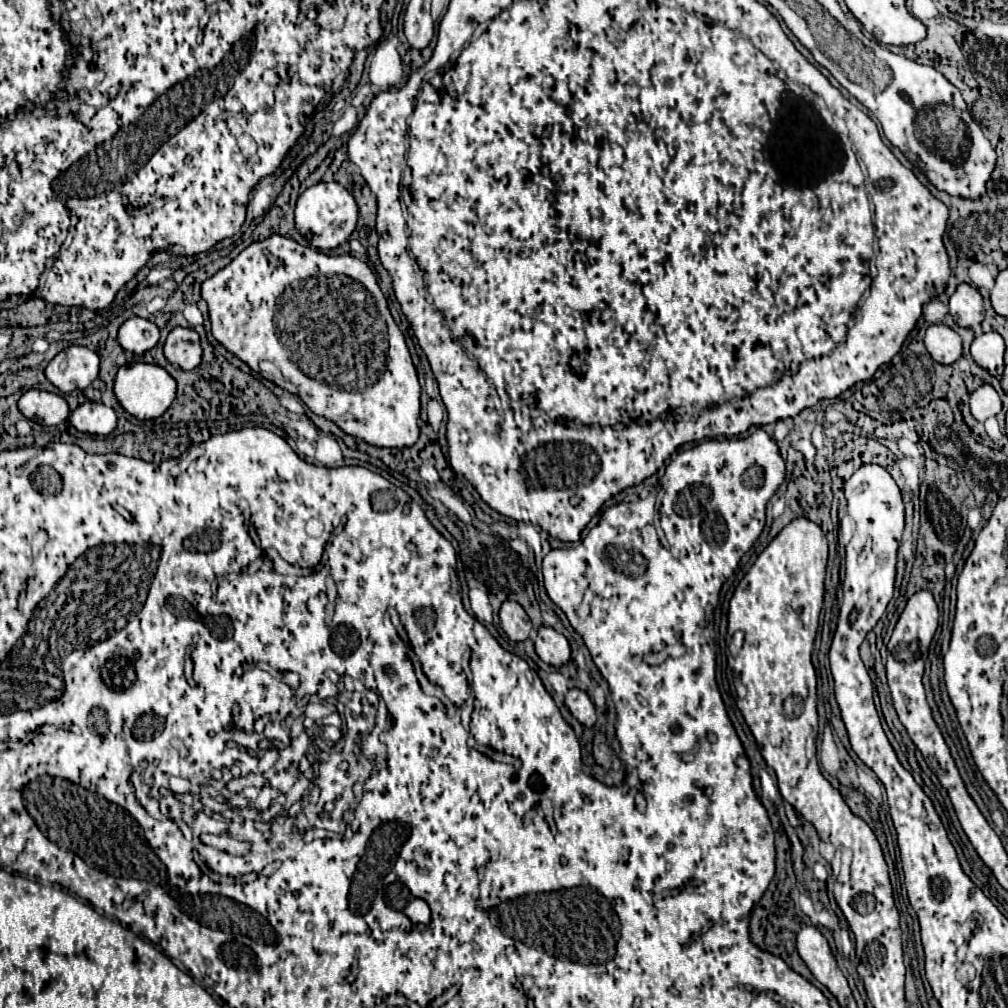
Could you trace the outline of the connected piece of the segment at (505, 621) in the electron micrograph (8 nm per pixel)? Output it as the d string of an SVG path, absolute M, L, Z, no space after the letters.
M506 601L500 609L500 625L512 641L526 641L532 631L532 623L526 611L516 601Z

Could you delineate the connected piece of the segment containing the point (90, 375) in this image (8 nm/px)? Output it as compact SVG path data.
M70 345L60 351L46 367L46 379L62 393L86 389L98 377L98 355L88 347Z

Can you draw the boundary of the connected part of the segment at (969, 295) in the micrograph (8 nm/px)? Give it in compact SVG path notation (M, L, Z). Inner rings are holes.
M958 285L956 293L952 295L952 317L960 327L976 329L984 321L984 305L982 295L972 285Z

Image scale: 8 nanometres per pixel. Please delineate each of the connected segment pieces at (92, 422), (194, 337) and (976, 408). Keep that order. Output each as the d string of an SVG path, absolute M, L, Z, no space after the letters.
M86 401L70 413L68 421L74 429L78 429L82 433L104 437L104 435L112 433L116 427L116 413L102 403Z
M188 327L172 329L164 343L164 355L172 365L178 365L184 371L192 371L202 357L198 333Z
M982 385L970 395L970 409L974 419L986 421L988 417L996 417L1002 411L1002 401L992 385Z

